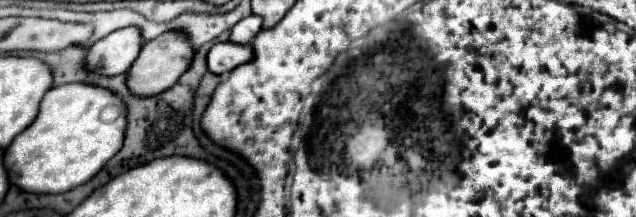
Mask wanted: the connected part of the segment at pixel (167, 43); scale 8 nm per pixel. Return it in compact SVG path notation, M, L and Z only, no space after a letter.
M164 32L142 46L140 56L134 60L134 64L128 70L130 76L126 84L136 96L160 94L178 82L182 72L186 72L186 68L190 66L192 58L194 58L194 48L190 44L190 38L184 32Z

